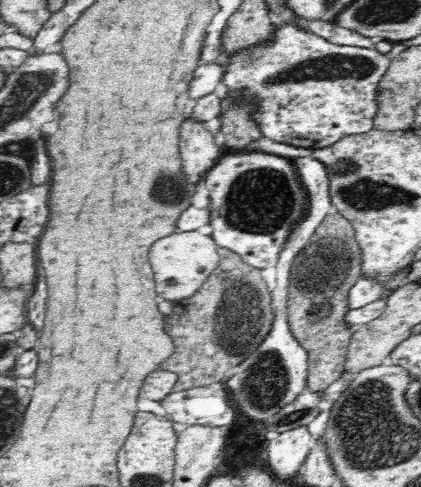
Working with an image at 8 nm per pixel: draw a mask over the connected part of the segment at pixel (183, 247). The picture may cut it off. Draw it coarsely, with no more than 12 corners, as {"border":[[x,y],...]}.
{"border":[[198,231],[154,242],[156,292],[194,296],[221,259]]}

